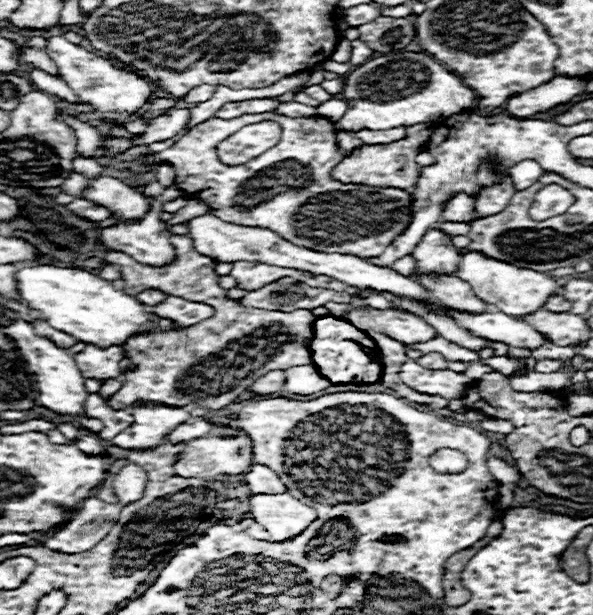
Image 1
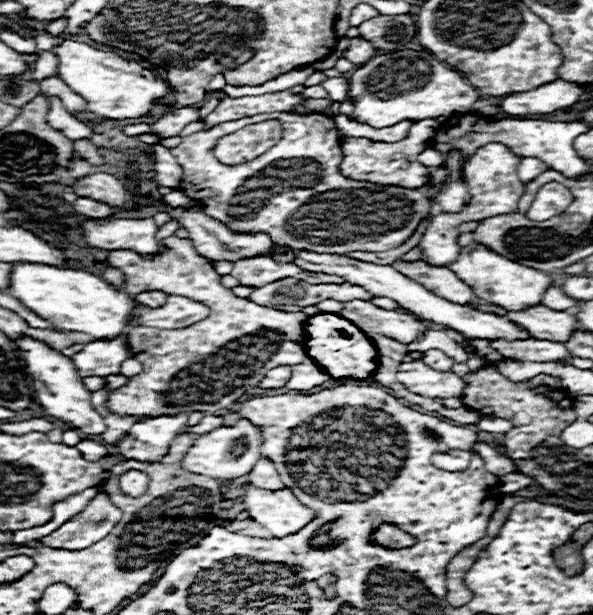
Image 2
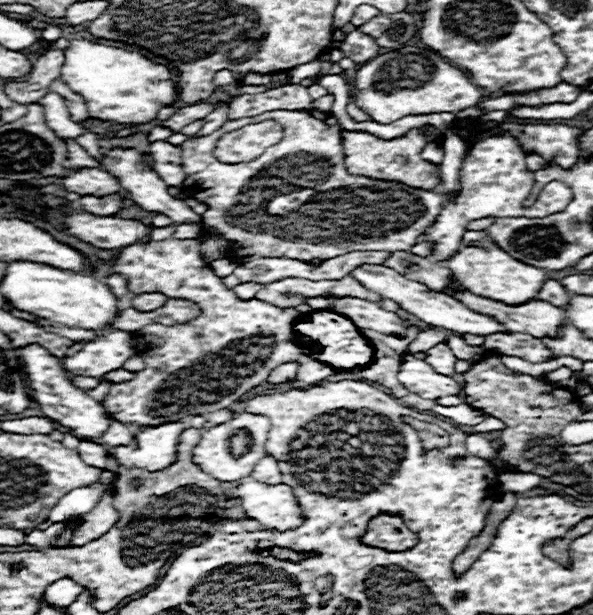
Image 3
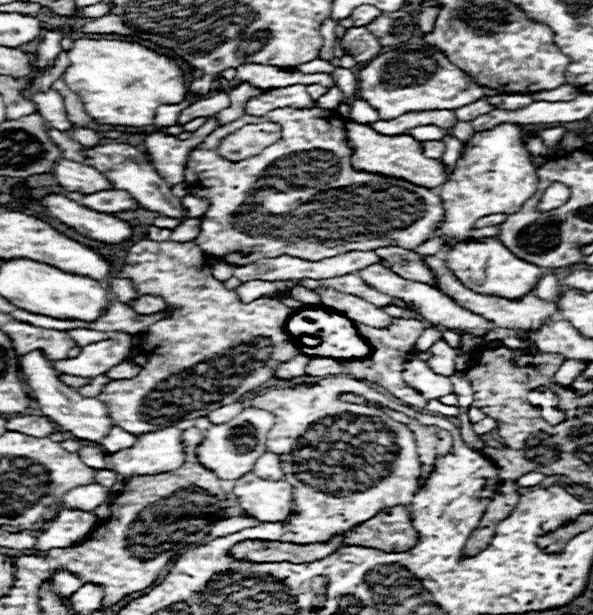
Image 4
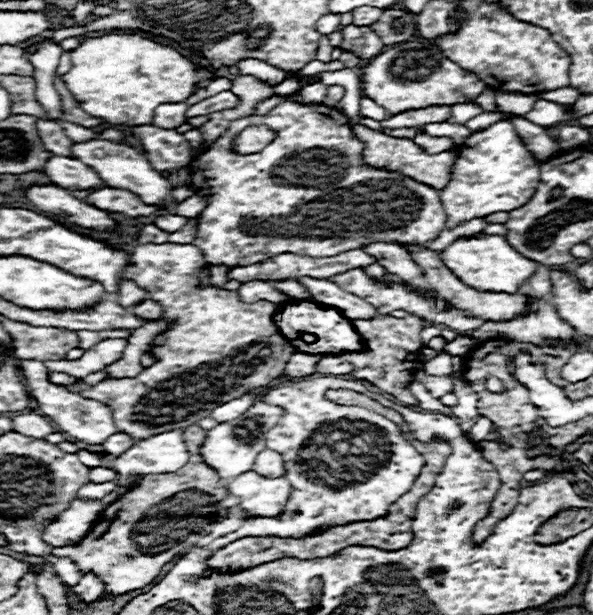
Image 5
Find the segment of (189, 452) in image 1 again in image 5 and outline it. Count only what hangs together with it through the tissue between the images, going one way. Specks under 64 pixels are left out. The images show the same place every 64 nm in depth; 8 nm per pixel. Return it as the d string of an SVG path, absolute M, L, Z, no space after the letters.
M256 402L248 412L244 412L242 416L238 416L236 420L230 422L222 422L216 428L206 432L206 440L200 446L200 456L204 458L204 462L212 468L216 468L220 478L236 478L240 476L240 472L248 472L252 470L252 464L258 456L258 452L262 450L262 446L266 444L266 432L270 428L274 428L280 420L280 416L284 416L286 410L280 406L270 406L264 402Z

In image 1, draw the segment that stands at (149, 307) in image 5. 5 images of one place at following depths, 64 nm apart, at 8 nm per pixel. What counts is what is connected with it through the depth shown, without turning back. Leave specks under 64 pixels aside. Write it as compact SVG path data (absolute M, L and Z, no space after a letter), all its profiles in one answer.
M144 290L136 296L136 300L140 300L142 304L148 304L148 306L156 306L156 304L164 302L164 298L166 298L166 294L160 290Z

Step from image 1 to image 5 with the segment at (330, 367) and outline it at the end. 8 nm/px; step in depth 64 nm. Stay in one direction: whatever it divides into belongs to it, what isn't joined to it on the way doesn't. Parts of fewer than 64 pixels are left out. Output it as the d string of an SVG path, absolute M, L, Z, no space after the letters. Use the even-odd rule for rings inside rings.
M294 300L288 304L282 304L276 314L274 314L274 324L278 326L278 330L282 332L282 336L286 340L290 340L290 344L298 350L304 352L324 352L324 354L338 354L338 352L352 352L352 350L360 350L360 336L356 336L356 330L352 328L350 320L344 320L344 316L340 316L340 312L336 312L334 308L324 308L324 304L316 304L312 300ZM304 334L312 334L316 336L314 342L304 342L302 336Z

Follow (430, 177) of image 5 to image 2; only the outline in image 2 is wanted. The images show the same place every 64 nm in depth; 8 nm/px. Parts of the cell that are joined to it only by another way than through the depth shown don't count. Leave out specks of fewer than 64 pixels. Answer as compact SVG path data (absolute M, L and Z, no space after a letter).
M426 119L416 122L408 136L398 142L374 142L368 138L342 138L342 152L344 160L340 164L340 172L352 180L368 180L374 184L392 184L402 188L422 188L428 184L428 168L422 166L416 156L424 151L440 124L435 119Z

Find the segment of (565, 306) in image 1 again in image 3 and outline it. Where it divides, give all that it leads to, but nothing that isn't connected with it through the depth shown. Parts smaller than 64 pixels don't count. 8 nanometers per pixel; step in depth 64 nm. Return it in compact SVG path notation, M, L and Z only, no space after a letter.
M548 278L548 280L542 284L542 288L540 288L540 292L538 292L538 298L544 300L544 302L554 304L554 306L558 306L558 308L564 308L564 306L568 304L568 300L570 300L570 294L566 292L566 288L564 288L558 280Z

